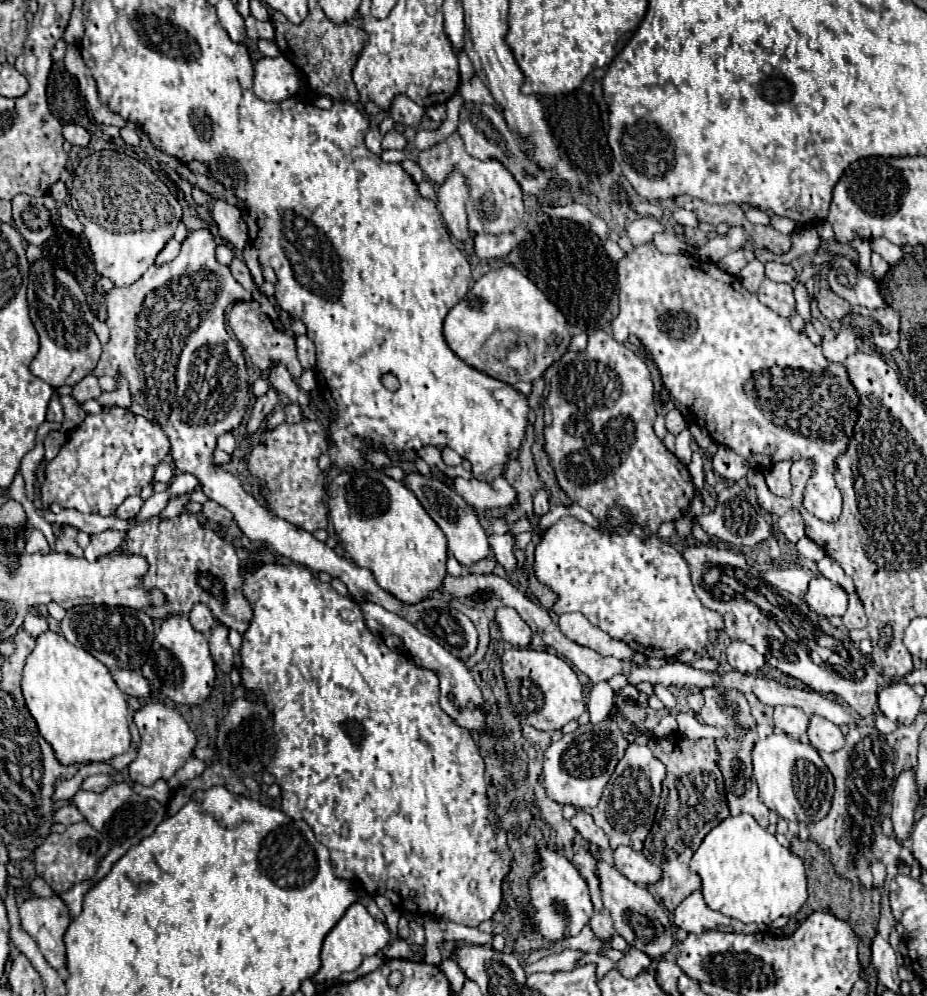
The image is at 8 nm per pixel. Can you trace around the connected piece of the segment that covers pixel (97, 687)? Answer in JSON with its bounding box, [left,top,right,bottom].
[21,631,129,763]

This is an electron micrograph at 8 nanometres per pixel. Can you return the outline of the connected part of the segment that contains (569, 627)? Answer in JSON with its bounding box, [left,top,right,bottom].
[559,613,633,661]

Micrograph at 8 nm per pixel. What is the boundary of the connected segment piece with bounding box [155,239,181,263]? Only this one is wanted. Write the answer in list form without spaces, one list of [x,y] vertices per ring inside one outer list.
[[[171,239],[165,247],[163,247],[163,251],[157,255],[157,259],[155,259],[155,263],[165,263],[165,261],[173,261],[175,257],[177,257],[177,253],[179,253],[179,249],[181,249],[181,243],[177,241],[177,239]]]

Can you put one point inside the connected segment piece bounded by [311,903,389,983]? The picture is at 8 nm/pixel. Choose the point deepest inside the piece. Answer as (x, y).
(357, 935)

